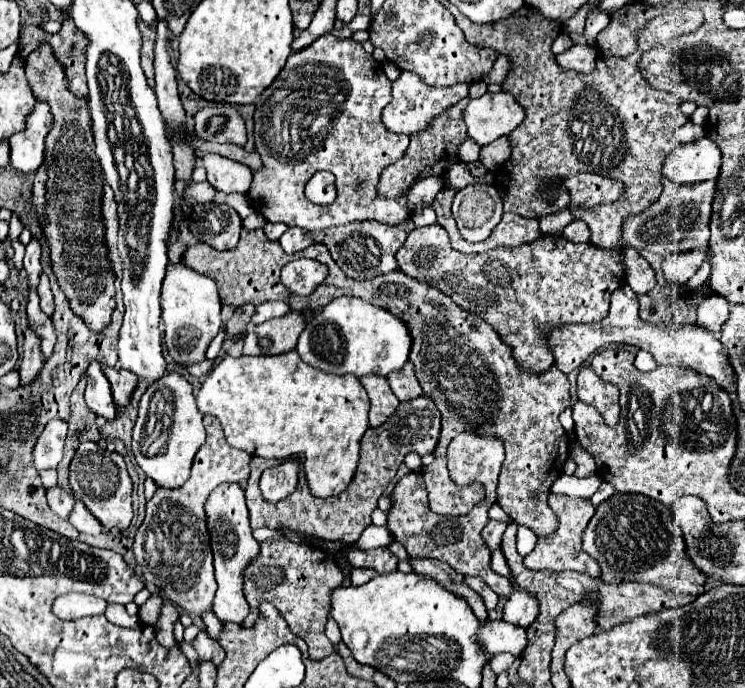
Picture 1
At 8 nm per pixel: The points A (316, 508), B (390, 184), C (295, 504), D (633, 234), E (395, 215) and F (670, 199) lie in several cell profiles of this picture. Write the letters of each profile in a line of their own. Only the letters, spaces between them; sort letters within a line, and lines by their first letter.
A C
B
D F
E

